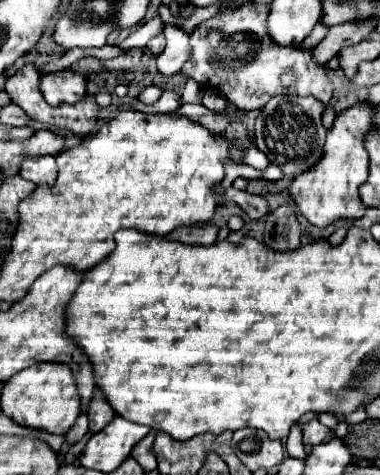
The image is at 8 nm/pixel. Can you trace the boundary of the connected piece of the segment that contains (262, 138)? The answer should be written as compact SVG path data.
M278 95L262 107L256 119L256 147L266 153L272 165L280 165L286 177L294 177L322 157L326 129L322 127L324 103L314 97Z

